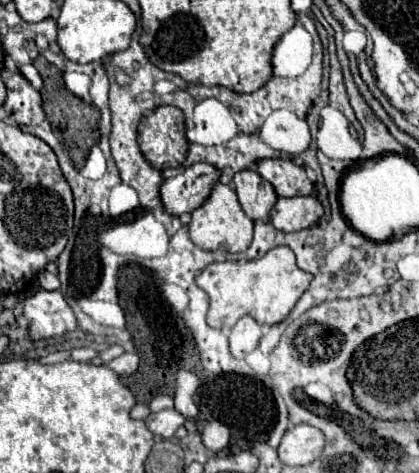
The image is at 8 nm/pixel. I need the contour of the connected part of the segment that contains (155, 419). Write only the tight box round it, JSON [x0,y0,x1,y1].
[146,409,184,439]

